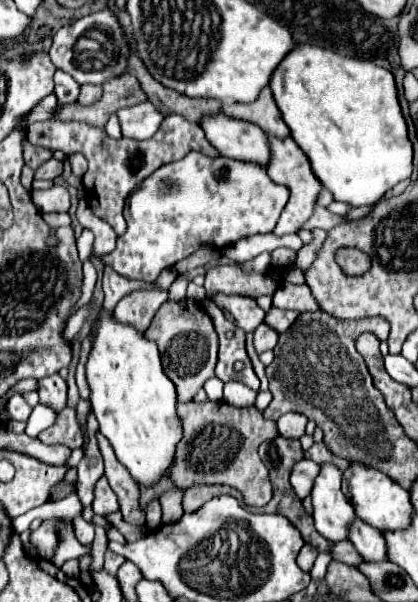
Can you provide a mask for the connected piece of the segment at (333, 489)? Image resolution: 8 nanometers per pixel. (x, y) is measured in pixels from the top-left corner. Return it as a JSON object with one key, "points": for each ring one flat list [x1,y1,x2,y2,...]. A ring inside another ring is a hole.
{"points":[[320,463,320,473,310,493,316,531,330,543,346,539,346,527,350,527,350,519,356,519,354,507,340,491,340,479,342,471,334,463]]}

